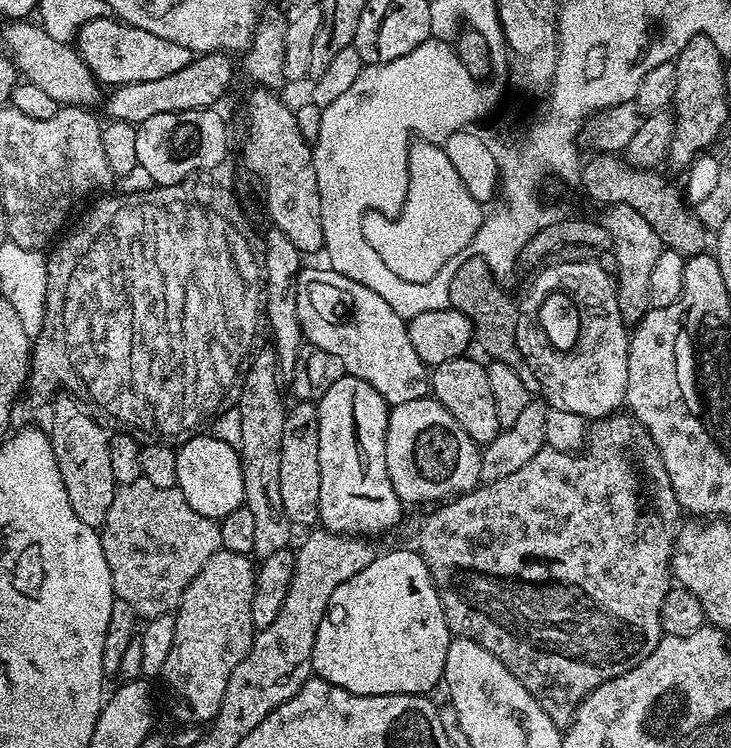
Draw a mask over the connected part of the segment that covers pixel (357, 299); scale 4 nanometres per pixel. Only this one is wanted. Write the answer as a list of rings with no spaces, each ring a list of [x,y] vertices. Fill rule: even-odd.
[[[331,267],[307,268],[299,273],[295,283],[298,322],[301,324],[303,339],[329,354],[334,354],[334,358],[342,362],[347,375],[362,378],[362,382],[370,382],[370,386],[374,386],[374,390],[382,394],[389,406],[425,399],[430,392],[430,372],[422,358],[414,354],[405,317],[397,314],[394,306],[386,302],[386,298],[374,294],[374,290],[354,282]]]

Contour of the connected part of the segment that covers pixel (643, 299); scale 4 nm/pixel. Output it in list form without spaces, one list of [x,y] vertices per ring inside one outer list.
[[[610,204],[603,209],[603,212],[602,225],[608,231],[611,240],[616,241],[616,255],[620,260],[621,290],[614,294],[615,299],[620,300],[618,312],[625,321],[638,322],[650,307],[648,303],[650,273],[654,271],[654,262],[658,262],[662,245],[653,227],[638,214],[634,206]]]

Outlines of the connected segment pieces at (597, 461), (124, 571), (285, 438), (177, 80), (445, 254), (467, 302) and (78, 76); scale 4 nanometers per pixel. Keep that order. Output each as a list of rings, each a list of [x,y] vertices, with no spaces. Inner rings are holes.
[[[615,414],[607,416],[599,421],[600,426],[600,452],[581,451],[579,454],[559,452],[553,448],[545,447],[526,466],[514,470],[514,474],[506,474],[506,478],[489,480],[481,483],[470,492],[463,493],[447,502],[441,503],[437,512],[432,512],[424,520],[420,528],[420,545],[418,551],[430,570],[430,578],[436,584],[436,589],[442,602],[444,617],[448,620],[448,631],[453,637],[461,636],[478,642],[550,714],[550,722],[561,730],[567,729],[576,716],[576,708],[598,686],[602,686],[608,680],[618,678],[626,674],[626,670],[634,670],[638,662],[646,662],[650,654],[658,646],[662,629],[660,627],[660,615],[662,614],[662,602],[666,594],[674,586],[672,575],[672,541],[674,539],[674,524],[667,520],[662,513],[656,512],[652,504],[643,508],[640,505],[640,488],[636,485],[636,472],[632,464],[624,456],[632,456],[635,452],[650,452],[644,460],[648,468],[659,469],[661,462],[656,452],[656,443],[650,438],[650,434],[631,414]]]
[[[143,478],[117,487],[114,502],[110,502],[110,510],[106,510],[99,534],[106,554],[106,566],[110,566],[113,597],[127,602],[144,622],[175,613],[190,582],[194,582],[202,566],[206,566],[206,562],[210,562],[210,558],[222,548],[220,526],[215,519],[198,514],[178,487],[154,486],[154,482]]]
[[[302,400],[285,411],[282,426],[282,462],[280,463],[280,489],[282,490],[282,507],[286,509],[286,518],[293,526],[300,524],[315,525],[320,519],[318,490],[322,490],[322,474],[318,466],[318,407],[313,401]]]
[[[206,52],[197,55],[178,74],[166,74],[166,78],[154,78],[150,82],[134,82],[122,84],[111,89],[103,101],[105,117],[108,120],[121,120],[131,124],[146,122],[146,118],[154,118],[154,114],[170,114],[185,112],[199,108],[215,109],[216,103],[228,92],[232,84],[231,55],[223,52]]]
[[[416,138],[409,146],[409,188],[401,212],[393,218],[368,211],[361,219],[362,234],[374,254],[378,254],[398,278],[406,278],[406,282],[428,282],[478,234],[486,215],[485,209],[480,208],[483,208],[481,201],[466,190],[443,147],[431,140]]]
[[[472,256],[462,263],[450,281],[448,305],[472,320],[473,339],[489,355],[489,359],[506,363],[519,374],[522,382],[531,385],[536,372],[518,346],[515,334],[518,306],[506,291],[508,290],[494,278],[486,260]]]
[[[30,20],[7,21],[3,26],[3,47],[13,57],[17,71],[31,84],[41,87],[46,94],[65,107],[87,107],[101,101],[102,86],[84,64],[79,51],[67,42],[52,38],[39,24]]]

